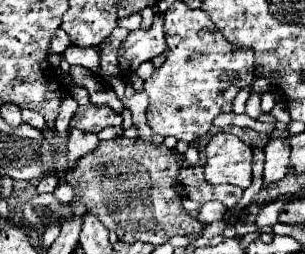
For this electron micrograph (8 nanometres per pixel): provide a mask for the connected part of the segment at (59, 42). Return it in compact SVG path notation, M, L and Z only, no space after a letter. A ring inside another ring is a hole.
M58 28L56 34L54 34L54 38L52 38L52 42L50 42L50 46L48 46L48 52L50 54L62 54L68 46L70 46L68 34L62 28Z

